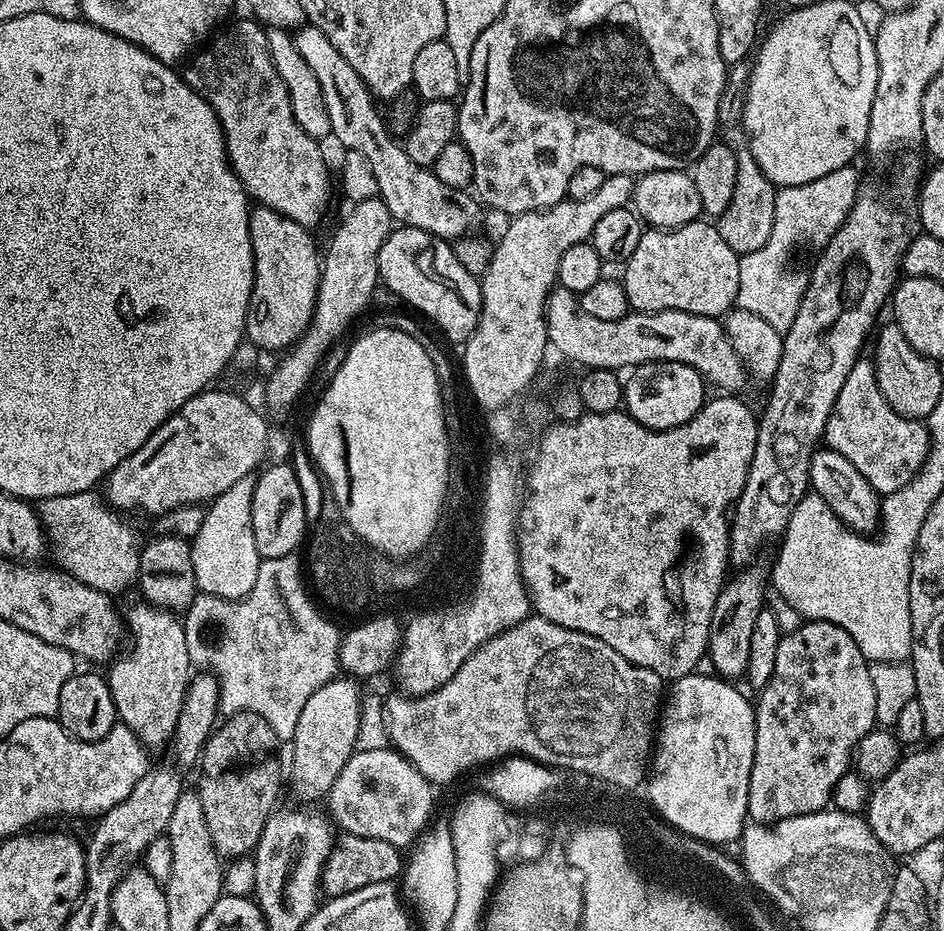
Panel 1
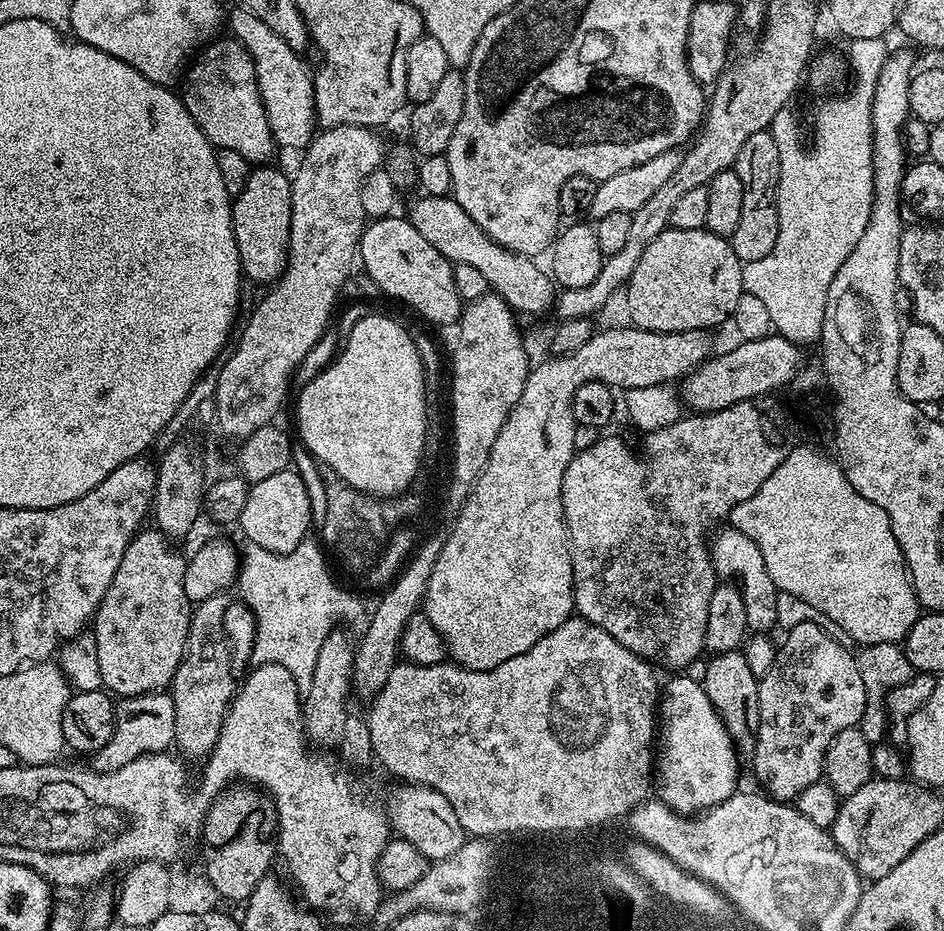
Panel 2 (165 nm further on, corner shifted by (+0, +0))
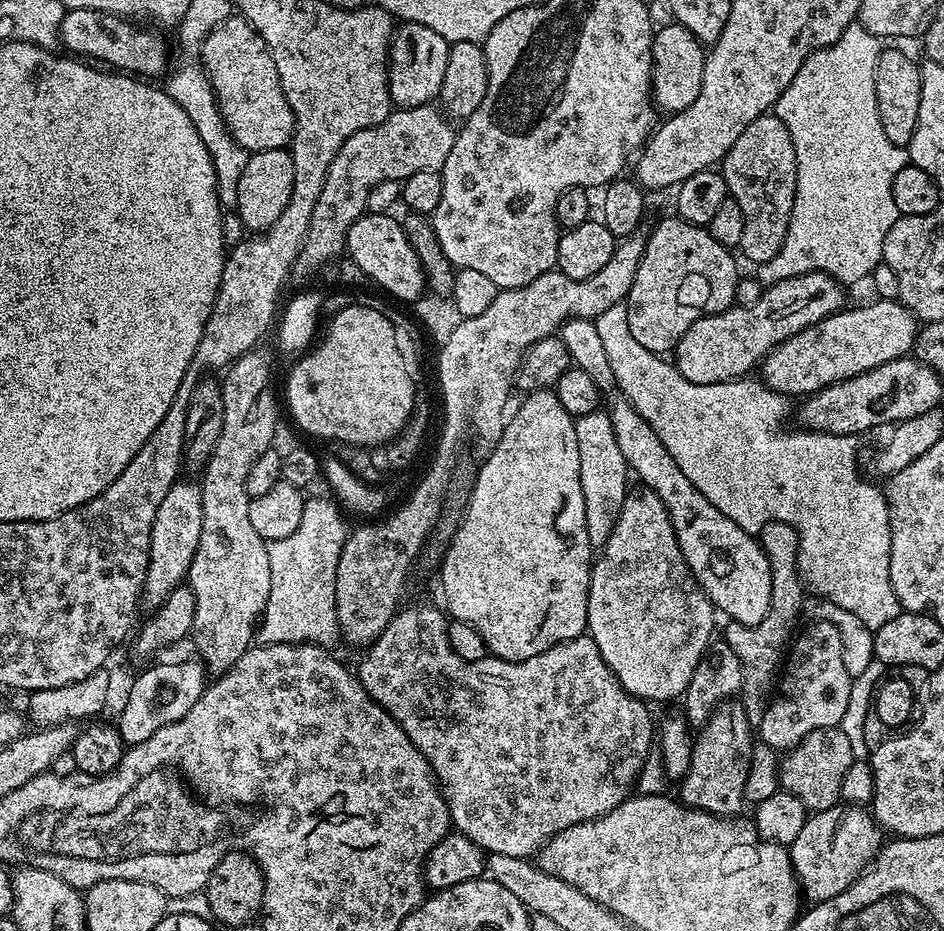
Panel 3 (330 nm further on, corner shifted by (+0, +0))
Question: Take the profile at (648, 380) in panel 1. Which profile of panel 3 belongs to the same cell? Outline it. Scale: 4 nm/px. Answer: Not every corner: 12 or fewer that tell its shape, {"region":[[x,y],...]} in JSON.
{"region":[[899,299],[845,307],[786,338],[758,372],[786,398],[909,355]]}

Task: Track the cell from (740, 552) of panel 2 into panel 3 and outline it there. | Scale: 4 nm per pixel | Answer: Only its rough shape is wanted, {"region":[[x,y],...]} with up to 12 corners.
{"region":[[601,390],[631,475],[658,494],[713,606],[762,622],[759,539],[682,474],[650,424]]}

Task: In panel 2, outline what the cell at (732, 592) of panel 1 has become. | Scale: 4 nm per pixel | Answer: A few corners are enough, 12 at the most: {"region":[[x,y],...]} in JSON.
{"region":[[743,651],[711,657],[702,683],[741,757],[758,738],[760,682]]}

